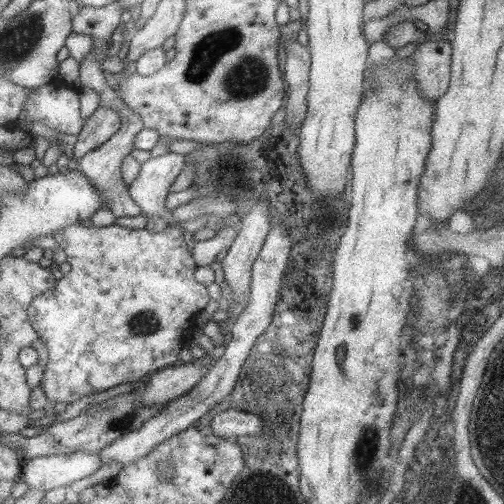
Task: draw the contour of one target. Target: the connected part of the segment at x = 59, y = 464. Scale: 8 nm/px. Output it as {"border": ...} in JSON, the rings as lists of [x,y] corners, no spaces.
{"border":[[[99,452],[36,456],[23,462],[20,478],[28,484],[28,488],[47,492],[86,478],[102,466]]]}

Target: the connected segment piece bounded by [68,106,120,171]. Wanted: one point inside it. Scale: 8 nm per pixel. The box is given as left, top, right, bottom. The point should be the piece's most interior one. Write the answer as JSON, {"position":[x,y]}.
{"position":[104,122]}

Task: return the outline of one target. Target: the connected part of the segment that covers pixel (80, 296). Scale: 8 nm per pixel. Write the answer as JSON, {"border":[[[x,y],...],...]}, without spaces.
{"border":[[[77,223],[70,224],[66,228],[60,228],[60,230],[54,230],[52,236],[65,252],[66,262],[70,263],[71,270],[56,281],[52,290],[47,290],[37,296],[27,310],[30,324],[41,336],[48,349],[48,364],[44,367],[40,387],[46,393],[47,399],[50,399],[50,404],[76,403],[82,396],[102,392],[113,386],[118,386],[118,384],[126,384],[126,382],[131,385],[138,385],[154,371],[179,364],[180,356],[178,353],[192,339],[196,331],[198,315],[209,302],[205,286],[194,279],[194,272],[199,266],[196,265],[192,253],[188,251],[188,246],[184,242],[180,229],[168,225],[162,232],[150,233],[147,229],[130,229],[115,224],[103,227],[94,225],[86,227]]]}

